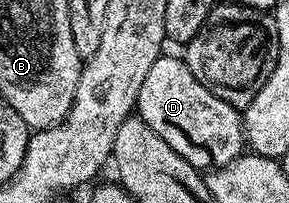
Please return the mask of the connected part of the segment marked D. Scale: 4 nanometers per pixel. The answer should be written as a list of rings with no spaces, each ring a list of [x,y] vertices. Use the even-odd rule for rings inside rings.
[[[161,55],[154,67],[150,67],[138,91],[135,112],[158,136],[166,139],[186,163],[201,171],[226,167],[246,149],[241,110],[206,91],[204,84],[194,79],[187,61],[176,57]]]

